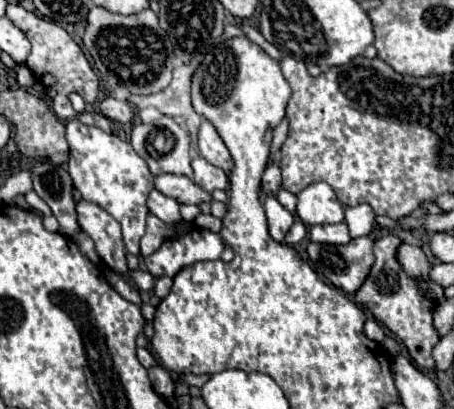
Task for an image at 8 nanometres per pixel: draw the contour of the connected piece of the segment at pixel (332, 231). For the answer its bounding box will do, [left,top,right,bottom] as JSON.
[309,223,351,245]

